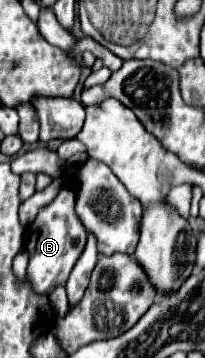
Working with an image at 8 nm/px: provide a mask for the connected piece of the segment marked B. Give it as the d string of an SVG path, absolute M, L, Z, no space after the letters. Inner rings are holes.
M61 188L61 192L43 206L31 226L25 230L25 244L23 250L29 254L29 264L27 264L27 282L33 288L35 294L49 296L57 286L65 286L69 272L73 270L73 264L79 260L81 252L85 250L85 240L87 240L87 230L77 218L73 210L73 192L69 188Z

